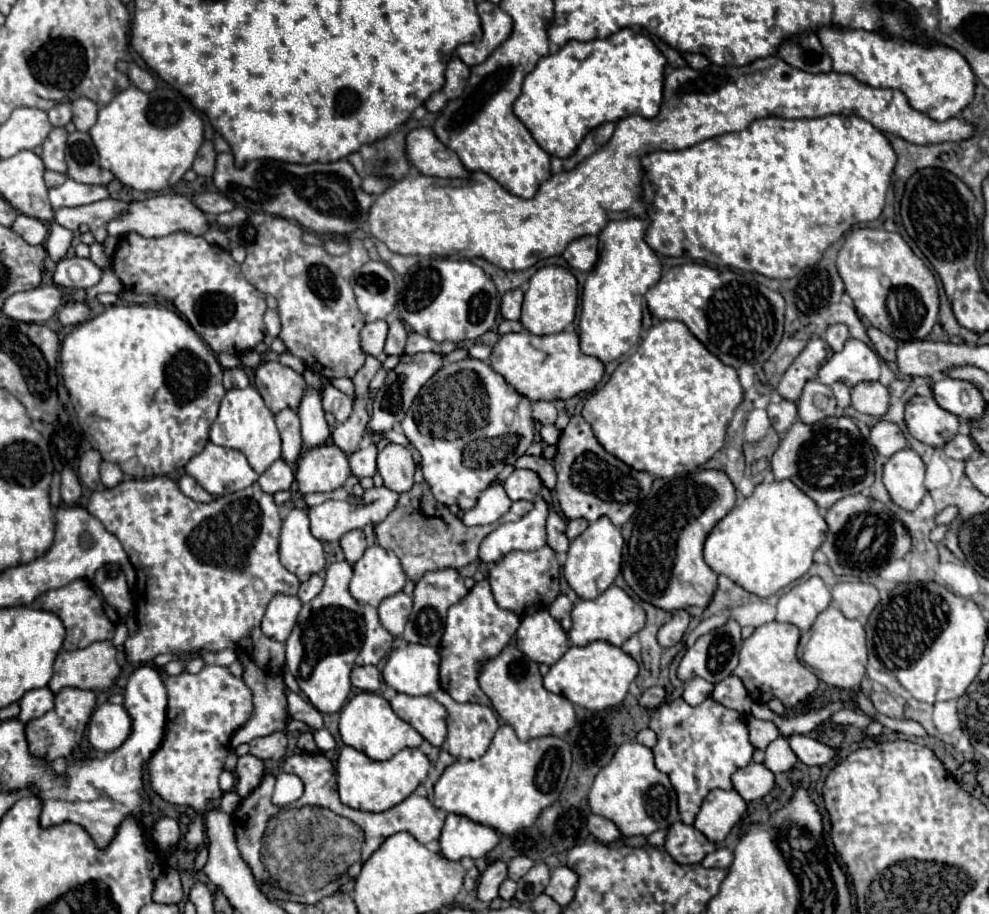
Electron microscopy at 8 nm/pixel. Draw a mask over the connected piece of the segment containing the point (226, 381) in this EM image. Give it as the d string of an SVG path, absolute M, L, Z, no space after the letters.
M231 368L231 370L225 370L225 374L223 374L223 386L225 386L225 390L247 388L249 386L249 378L247 378L243 368Z

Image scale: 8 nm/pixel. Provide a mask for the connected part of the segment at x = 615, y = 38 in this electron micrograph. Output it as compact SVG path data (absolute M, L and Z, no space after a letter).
M623 28L609 38L595 38L589 42L569 40L555 54L541 58L535 70L525 76L521 96L513 104L513 112L529 128L537 144L547 154L567 158L575 152L575 148L579 146L579 142L587 132L605 122L617 122L631 114L639 114L643 118L655 118L663 94L663 68L665 68L665 56L657 50L651 38L635 34L631 28Z

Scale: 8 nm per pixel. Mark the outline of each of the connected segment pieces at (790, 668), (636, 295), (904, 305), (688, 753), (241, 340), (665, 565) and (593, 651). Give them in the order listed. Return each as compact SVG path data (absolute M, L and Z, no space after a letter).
M769 622L759 626L741 646L739 652L739 666L733 670L735 676L741 678L745 684L749 696L755 702L767 704L771 698L777 698L783 702L785 708L801 708L807 704L819 688L819 678L805 668L797 660L797 642L801 638L801 632L793 624L781 624L781 622Z
M627 218L609 222L599 234L599 262L589 272L581 296L579 348L587 356L609 364L629 354L641 340L641 310L645 292L659 282L661 264L655 252L645 242L647 218Z
M857 228L853 230L839 256L837 256L837 270L845 282L847 294L853 298L857 312L861 316L877 326L881 332L889 334L895 340L923 340L931 328L939 320L939 294L937 294L937 282L931 270L923 264L919 256L909 248L909 244L901 238L899 232L887 232L883 228Z
M683 698L665 702L653 712L649 728L659 738L657 746L653 748L655 764L671 778L677 796L681 796L677 800L679 814L685 824L693 824L693 818L697 816L703 798L711 790L731 790L731 774L747 766L753 756L745 718L739 712L713 702L711 698L707 698L699 706L689 706Z
M173 232L163 238L127 234L117 244L111 270L123 288L135 294L159 294L169 298L215 354L227 352L239 356L253 350L265 336L265 294L245 280L241 266L227 250L209 244L203 236L189 232Z
M699 470L687 476L677 476L651 498L645 498L635 514L635 526L629 540L629 552L623 562L623 578L629 588L645 602L663 610L687 610L691 616L701 616L717 590L717 574L703 560L703 542L713 526L735 506L735 486L721 470Z
M593 642L583 648L571 646L551 666L543 682L549 692L555 692L555 694L563 692L563 696L577 706L583 706L587 710L605 710L623 702L623 698L627 696L629 684L635 680L637 672L639 672L639 664L621 648L609 642Z

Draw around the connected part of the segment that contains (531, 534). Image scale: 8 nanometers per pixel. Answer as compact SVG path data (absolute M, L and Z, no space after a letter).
M537 496L535 508L517 522L505 522L493 530L479 548L483 562L499 562L513 550L537 550L545 546L545 520L549 514L547 502Z

